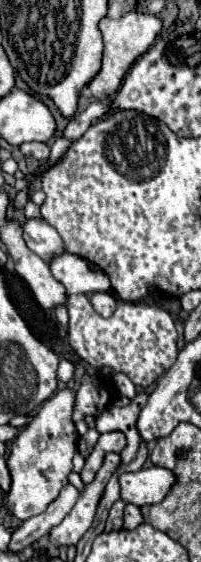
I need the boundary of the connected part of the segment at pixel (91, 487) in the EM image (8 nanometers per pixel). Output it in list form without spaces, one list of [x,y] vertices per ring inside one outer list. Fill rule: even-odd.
[[[109,452],[103,458],[103,464],[99,468],[99,472],[95,474],[93,482],[85,484],[77,504],[73,506],[73,510],[63,518],[63,522],[59,526],[55,526],[49,534],[49,540],[53,546],[71,546],[77,544],[83,534],[91,528],[97,504],[101,494],[105,492],[105,486],[111,478],[111,474],[121,466],[121,456],[117,452]]]

